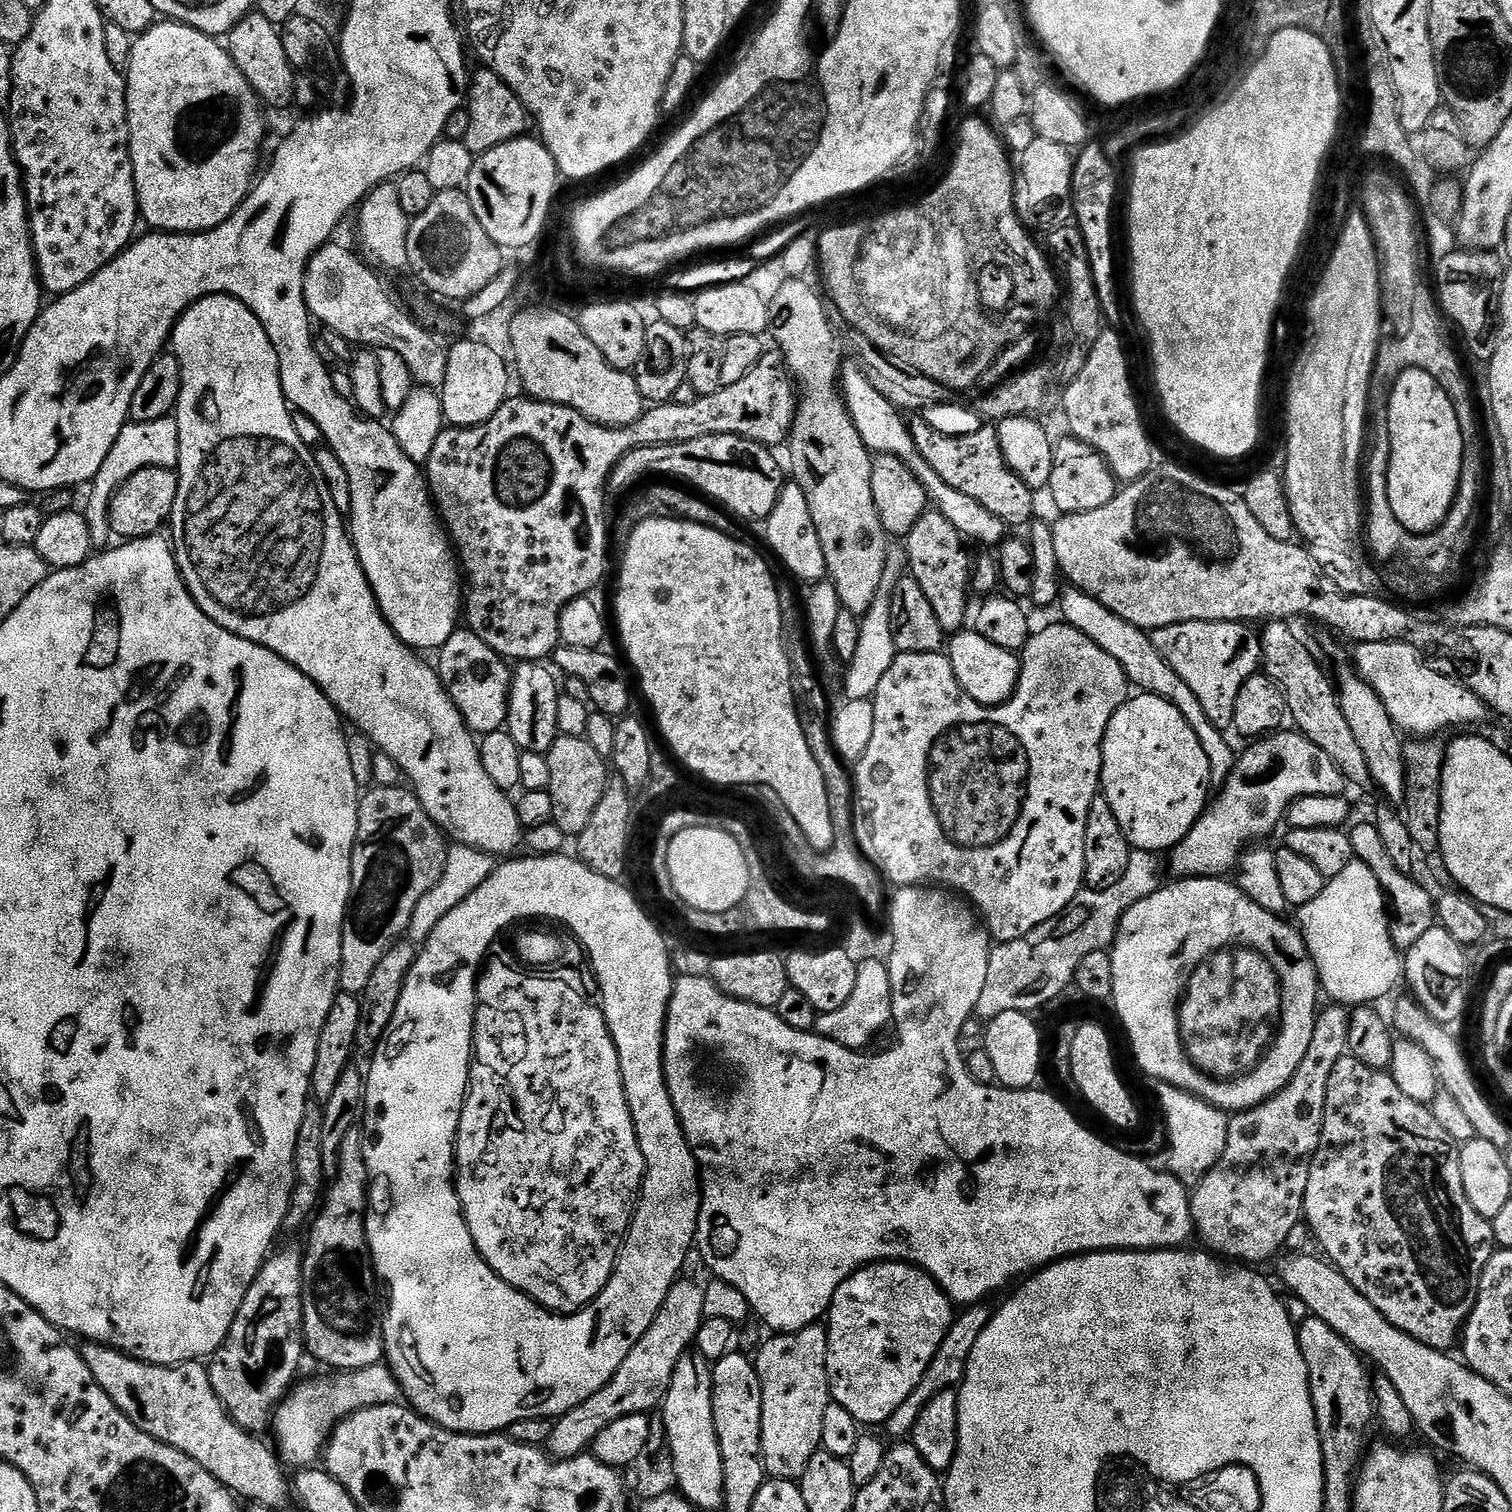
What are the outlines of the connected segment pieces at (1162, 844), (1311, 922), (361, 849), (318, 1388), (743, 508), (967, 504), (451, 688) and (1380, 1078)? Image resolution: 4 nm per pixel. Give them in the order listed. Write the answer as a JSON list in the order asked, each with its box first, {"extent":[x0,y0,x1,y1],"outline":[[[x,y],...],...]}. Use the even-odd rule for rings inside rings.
[{"extent":[1100,694,1214,854],"outline":[[[1147,694],[1133,695],[1128,701],[1119,708],[1110,718],[1110,726],[1104,735],[1104,745],[1102,746],[1102,774],[1100,775],[1100,787],[1106,802],[1110,802],[1110,810],[1114,810],[1114,818],[1118,818],[1118,826],[1122,826],[1122,834],[1126,834],[1128,843],[1133,849],[1141,852],[1154,852],[1157,854],[1167,853],[1183,842],[1186,834],[1198,822],[1198,818],[1204,813],[1204,809],[1210,803],[1210,792],[1208,796],[1208,787],[1213,787],[1214,781],[1210,774],[1210,761],[1206,759],[1206,750],[1202,750],[1202,742],[1198,742],[1198,734],[1190,730],[1190,722],[1170,702],[1166,702],[1161,696],[1150,696]]]},{"extent":[1298,858,1402,1006],"outline":[[[1353,858],[1346,866],[1346,870],[1342,870],[1342,874],[1331,877],[1325,883],[1322,894],[1318,894],[1318,898],[1314,898],[1314,902],[1306,902],[1298,909],[1298,927],[1304,934],[1304,940],[1308,943],[1308,952],[1312,955],[1312,960],[1316,964],[1316,973],[1320,975],[1320,987],[1325,997],[1329,996],[1329,1001],[1335,1002],[1340,1006],[1372,1006],[1383,996],[1388,996],[1396,988],[1396,983],[1402,980],[1402,952],[1396,947],[1392,941],[1392,929],[1390,927],[1390,912],[1386,907],[1386,897],[1384,891],[1380,889],[1378,878],[1374,874],[1374,870],[1370,870],[1370,866],[1366,866],[1361,860]]]},{"extent":[339,786,449,998],"outline":[[[404,786],[379,787],[365,791],[360,798],[360,833],[352,851],[352,893],[348,912],[344,915],[342,934],[342,962],[340,963],[339,991],[353,998],[366,990],[374,966],[382,962],[382,954],[407,933],[414,906],[440,881],[446,866],[449,845],[440,827],[426,814],[416,793]]]},{"extent":[274,1362,402,1469],"outline":[[[384,1362],[359,1368],[357,1372],[340,1372],[333,1376],[336,1376],[333,1380],[301,1379],[274,1413],[275,1447],[281,1461],[285,1465],[293,1464],[293,1469],[307,1469],[315,1465],[315,1460],[319,1461],[323,1457],[328,1442],[332,1439],[332,1431],[347,1416],[352,1416],[363,1408],[397,1403],[402,1396],[398,1378]]]},{"extent":[610,434,781,521],"outline":[[[714,434],[681,444],[654,444],[630,450],[616,463],[610,477],[611,491],[624,492],[643,476],[657,472],[657,477],[677,476],[685,485],[693,484],[697,493],[723,506],[741,521],[763,521],[780,499],[781,481],[776,481],[776,464],[767,456],[765,445],[735,434]]]},{"extent":[840,361,1006,546],"outline":[[[845,361],[841,365],[840,389],[855,428],[862,435],[864,445],[873,453],[890,454],[900,459],[914,474],[914,478],[920,480],[931,507],[943,514],[949,520],[950,526],[954,526],[954,530],[958,530],[961,536],[969,541],[977,540],[980,544],[996,546],[1005,539],[1006,525],[999,516],[990,514],[990,510],[986,510],[982,502],[974,502],[970,494],[962,494],[962,490],[954,490],[954,486],[946,486],[938,470],[934,470],[934,466],[930,466],[930,462],[922,458],[922,450],[918,450],[907,421],[904,422],[901,418],[903,415],[872,386],[858,362],[856,364]]]},{"extent":[438,630,512,733],"outline":[[[471,630],[456,631],[439,649],[438,656],[438,671],[444,689],[473,733],[501,731],[508,722],[508,693],[512,690],[512,672],[504,657]]]},{"extent":[1303,1054,1497,1350],"outline":[[[1350,1054],[1343,1056],[1338,1066],[1334,1066],[1334,1074],[1330,1074],[1322,1138],[1312,1159],[1310,1182],[1306,1182],[1303,1219],[1306,1221],[1306,1228],[1308,1224],[1309,1230],[1316,1235],[1317,1242],[1324,1247],[1323,1255],[1339,1268],[1347,1281],[1364,1298],[1369,1299],[1392,1325],[1427,1345],[1427,1341],[1420,1337],[1420,1332],[1432,1332],[1432,1336],[1436,1336],[1436,1328],[1440,1328],[1440,1324],[1456,1324],[1456,1328],[1452,1328],[1452,1336],[1448,1336],[1448,1346],[1444,1344],[1448,1350],[1455,1347],[1468,1315],[1474,1310],[1482,1270],[1486,1270],[1486,1262],[1490,1262],[1492,1253],[1497,1251],[1492,1221],[1482,1218],[1482,1214],[1478,1214],[1478,1210],[1470,1206],[1470,1198],[1466,1198],[1466,1186],[1462,1186],[1460,1149],[1456,1141],[1450,1138],[1450,1134],[1442,1130],[1441,1124],[1434,1118],[1431,1107],[1414,1102],[1414,1098],[1406,1098],[1406,1094],[1398,1090],[1398,1082],[1394,1082],[1394,1078],[1387,1071],[1366,1066]]]}]

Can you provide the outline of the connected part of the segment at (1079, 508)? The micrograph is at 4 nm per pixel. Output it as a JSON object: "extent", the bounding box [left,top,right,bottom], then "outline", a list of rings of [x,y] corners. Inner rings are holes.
{"extent":[1047,435,1118,514],"outline":[[[1065,435],[1065,440],[1056,440],[1052,450],[1052,469],[1047,495],[1052,495],[1052,504],[1060,514],[1082,514],[1106,506],[1116,497],[1118,481],[1112,475],[1106,461],[1087,444],[1075,436]]]}

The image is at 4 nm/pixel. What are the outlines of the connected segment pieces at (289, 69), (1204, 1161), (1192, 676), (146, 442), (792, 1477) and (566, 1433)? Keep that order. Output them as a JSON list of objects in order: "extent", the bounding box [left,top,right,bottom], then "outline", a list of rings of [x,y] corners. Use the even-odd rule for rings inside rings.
[{"extent":[226,10,297,108],"outline":[[[253,10],[233,26],[226,37],[226,47],[232,61],[242,70],[246,82],[255,90],[265,105],[272,108],[284,108],[296,96],[297,73],[282,50],[280,28],[272,24],[263,14]]]},{"extent":[1160,1090,1229,1186],"outline":[[[1164,1090],[1160,1096],[1160,1104],[1164,1107],[1166,1115],[1176,1115],[1168,1120],[1166,1152],[1168,1148],[1169,1165],[1167,1164],[1167,1167],[1183,1184],[1195,1186],[1219,1162],[1226,1150],[1229,1117],[1221,1109],[1213,1108],[1211,1104],[1197,1103],[1195,1099],[1185,1098],[1172,1090]],[[1191,1112],[1192,1116],[1188,1116]]]},{"extent":[1151,620,1261,730],"outline":[[[1219,620],[1218,622],[1182,622],[1174,626],[1157,628],[1151,633],[1154,646],[1174,670],[1178,670],[1178,675],[1184,679],[1186,686],[1194,690],[1198,702],[1202,702],[1202,710],[1206,710],[1206,718],[1214,722],[1214,726],[1221,730],[1231,729],[1234,725],[1234,706],[1238,706],[1238,694],[1246,682],[1246,678],[1257,675],[1261,667],[1261,637],[1257,629],[1254,630],[1244,622],[1235,620]]]},{"extent":[82,417,180,548],"outline":[[[164,417],[154,419],[152,422],[138,423],[131,421],[124,425],[121,434],[115,439],[110,452],[106,454],[98,474],[90,481],[88,490],[90,494],[86,502],[86,508],[82,510],[93,547],[104,548],[109,545],[109,538],[112,538],[113,530],[109,522],[109,507],[112,504],[113,495],[121,484],[124,484],[144,468],[170,468],[175,469],[180,460],[180,431],[175,417]]]},{"extent":[754,1322,830,1481],"outline":[[[817,1322],[797,1332],[765,1339],[754,1356],[762,1386],[762,1438],[760,1450],[764,1471],[778,1480],[799,1481],[810,1458],[821,1451],[822,1417],[830,1403],[828,1391],[828,1329]]]},{"extent":[546,1278,705,1460],"outline":[[[687,1278],[677,1280],[659,1310],[658,1317],[650,1322],[650,1330],[642,1334],[638,1346],[634,1346],[634,1350],[626,1354],[626,1362],[618,1366],[618,1374],[614,1374],[614,1378],[610,1378],[610,1382],[606,1382],[598,1394],[590,1394],[582,1406],[574,1406],[574,1410],[553,1423],[552,1433],[546,1443],[547,1451],[557,1460],[585,1455],[598,1434],[610,1426],[610,1422],[618,1422],[618,1418],[627,1416],[655,1413],[663,1405],[665,1394],[677,1379],[676,1367],[679,1366],[680,1359],[696,1343],[696,1335],[705,1319],[704,1308],[704,1288]]]}]

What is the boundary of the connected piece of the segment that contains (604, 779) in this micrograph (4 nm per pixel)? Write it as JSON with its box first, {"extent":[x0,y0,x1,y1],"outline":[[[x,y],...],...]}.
{"extent":[546,736,610,838],"outline":[[[557,736],[554,746],[546,755],[550,762],[548,794],[550,801],[553,802],[551,823],[556,824],[558,831],[565,832],[569,838],[572,838],[581,832],[586,826],[586,822],[590,822],[590,814],[594,814],[598,802],[602,802],[602,794],[606,790],[610,779],[610,768],[605,757],[600,756],[598,750],[594,750],[594,746],[590,746],[590,742],[582,736]]]}

